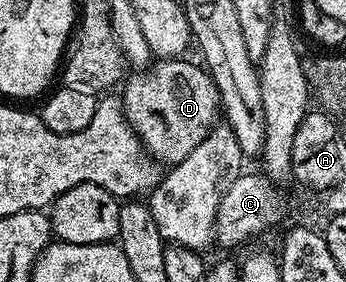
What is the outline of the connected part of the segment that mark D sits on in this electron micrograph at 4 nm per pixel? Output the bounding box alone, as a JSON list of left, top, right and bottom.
[121,60,220,167]

